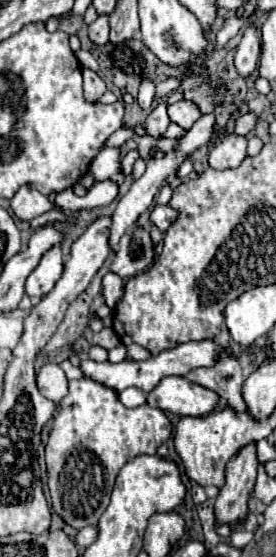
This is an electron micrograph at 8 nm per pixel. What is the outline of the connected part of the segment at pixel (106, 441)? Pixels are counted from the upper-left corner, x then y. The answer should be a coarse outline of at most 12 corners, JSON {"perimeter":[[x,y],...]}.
{"perimeter":[[69,381],[45,445],[55,513],[95,525],[121,467],[171,435],[161,409],[129,409]]}

